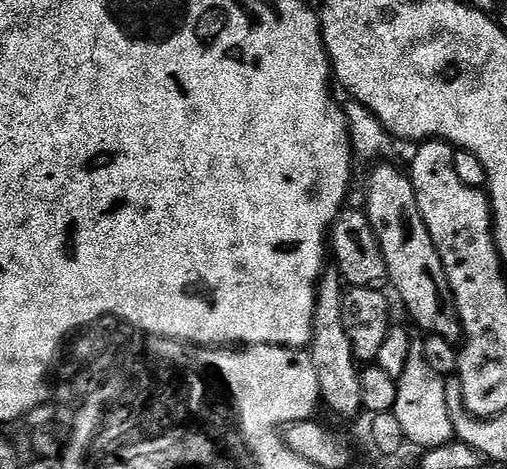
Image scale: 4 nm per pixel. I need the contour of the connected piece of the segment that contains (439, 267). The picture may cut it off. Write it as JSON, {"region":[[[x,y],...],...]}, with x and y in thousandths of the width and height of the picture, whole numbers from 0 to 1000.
{"region":[[[744,350],[734,356],[736,373],[728,380],[728,424],[716,433],[728,458],[732,486],[744,499],[751,522],[759,569],[767,582],[765,608],[783,616],[799,661],[846,712],[874,716],[886,729],[911,727],[909,676],[893,650],[893,627],[886,620],[882,580],[874,554],[834,478],[819,401],[797,360],[781,362],[775,354]]]}

